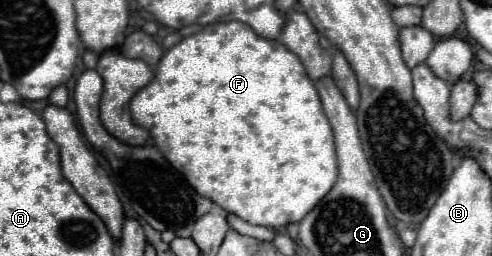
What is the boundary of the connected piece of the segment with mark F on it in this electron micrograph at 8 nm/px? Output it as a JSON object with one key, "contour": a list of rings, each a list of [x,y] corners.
{"contour":[[[242,21],[206,25],[202,31],[182,39],[172,49],[168,49],[156,67],[154,79],[144,89],[140,89],[140,93],[136,93],[136,97],[132,97],[130,113],[132,113],[132,119],[136,121],[136,125],[150,131],[154,145],[160,149],[160,153],[164,153],[164,157],[170,161],[170,165],[178,173],[184,175],[184,179],[196,189],[196,193],[200,193],[202,197],[208,197],[210,201],[220,205],[226,213],[238,215],[240,219],[244,219],[252,225],[278,229],[288,223],[298,223],[306,213],[310,213],[320,203],[320,199],[332,189],[332,185],[336,183],[336,177],[338,177],[332,129],[330,129],[330,123],[322,111],[322,103],[316,93],[316,87],[308,79],[302,61],[292,51],[288,51],[282,43],[258,37]]]}

